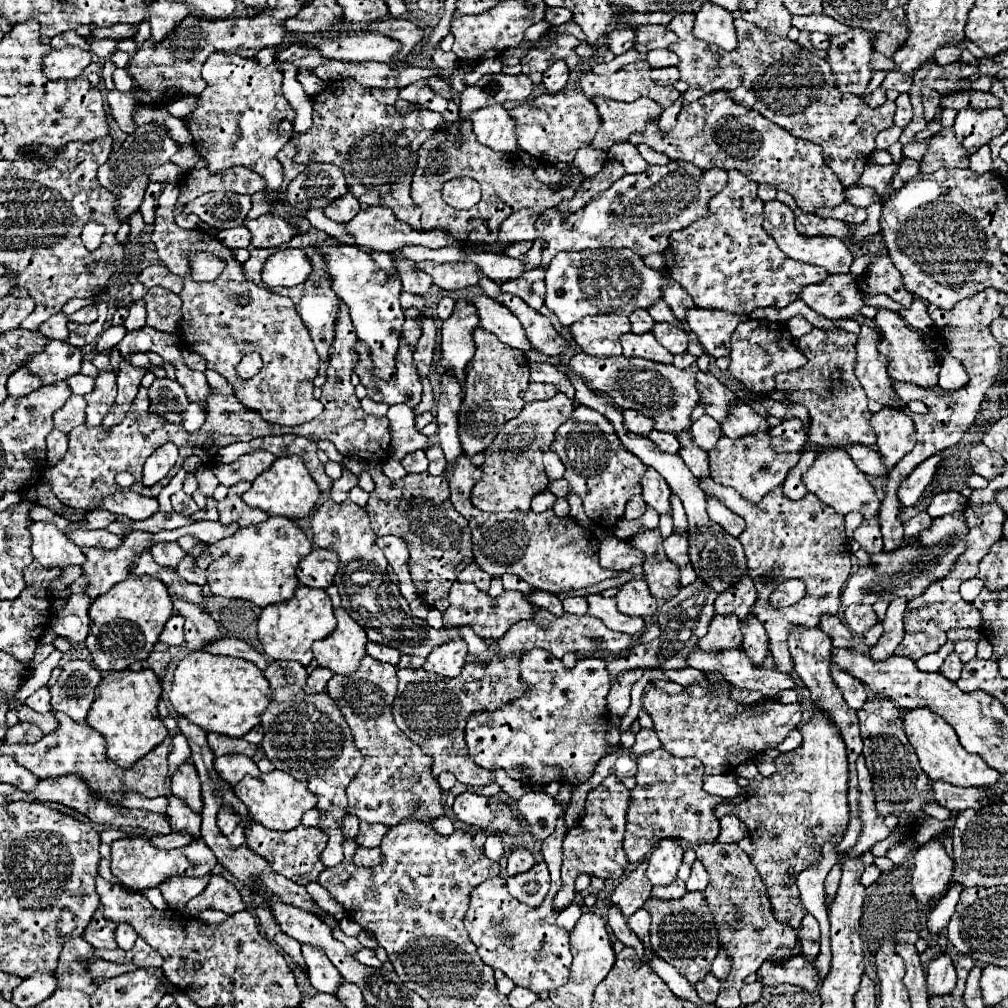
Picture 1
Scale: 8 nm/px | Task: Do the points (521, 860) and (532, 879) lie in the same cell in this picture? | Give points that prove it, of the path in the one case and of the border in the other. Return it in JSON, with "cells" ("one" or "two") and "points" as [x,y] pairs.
{"cells":"two","points":[[509,876],[516,876],[517,874],[527,872],[527,870],[530,870],[537,863],[537,860]]}

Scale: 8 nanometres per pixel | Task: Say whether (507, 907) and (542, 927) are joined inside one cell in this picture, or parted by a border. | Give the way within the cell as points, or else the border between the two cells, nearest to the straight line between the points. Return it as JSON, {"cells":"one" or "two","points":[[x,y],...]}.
{"cells":"one","points":[[521,921]]}

